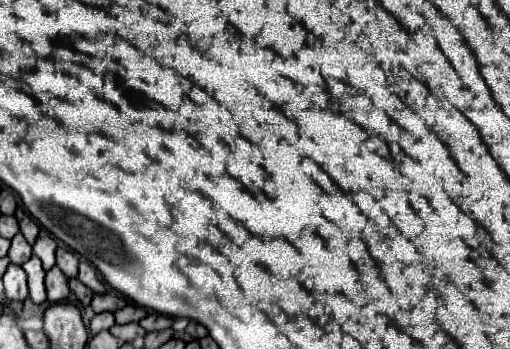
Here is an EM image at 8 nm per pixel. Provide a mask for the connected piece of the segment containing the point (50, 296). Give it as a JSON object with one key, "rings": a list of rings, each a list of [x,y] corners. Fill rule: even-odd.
{"rings":[[[53,267],[51,271],[47,271],[45,287],[47,287],[47,301],[49,303],[61,303],[69,297],[67,277],[61,273],[59,267]]]}

